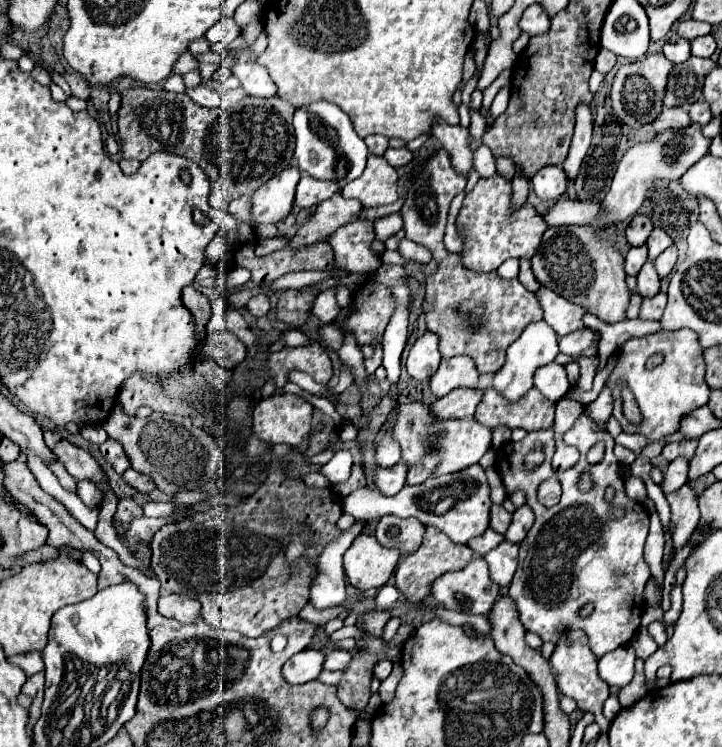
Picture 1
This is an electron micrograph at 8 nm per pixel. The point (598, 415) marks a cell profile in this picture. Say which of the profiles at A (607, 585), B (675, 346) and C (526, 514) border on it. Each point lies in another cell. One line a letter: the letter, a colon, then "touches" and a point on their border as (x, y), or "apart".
A: touches (592, 419)
B: touches (611, 398)
C: apart

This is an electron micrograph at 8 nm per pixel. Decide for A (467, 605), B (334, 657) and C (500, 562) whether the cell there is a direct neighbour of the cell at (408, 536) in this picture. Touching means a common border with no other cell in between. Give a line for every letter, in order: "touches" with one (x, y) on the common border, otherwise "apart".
A: apart
B: apart
C: apart

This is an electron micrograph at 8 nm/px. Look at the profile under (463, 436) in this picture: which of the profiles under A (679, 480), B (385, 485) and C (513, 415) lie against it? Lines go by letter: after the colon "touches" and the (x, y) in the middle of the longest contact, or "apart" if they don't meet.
A: apart
B: touches (407, 470)
C: touches (481, 424)

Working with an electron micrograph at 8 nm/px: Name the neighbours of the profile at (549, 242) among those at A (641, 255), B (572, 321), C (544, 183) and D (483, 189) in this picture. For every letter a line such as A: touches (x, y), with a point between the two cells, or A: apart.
A: touches (623, 266)
B: touches (565, 297)
C: apart
D: touches (540, 244)

